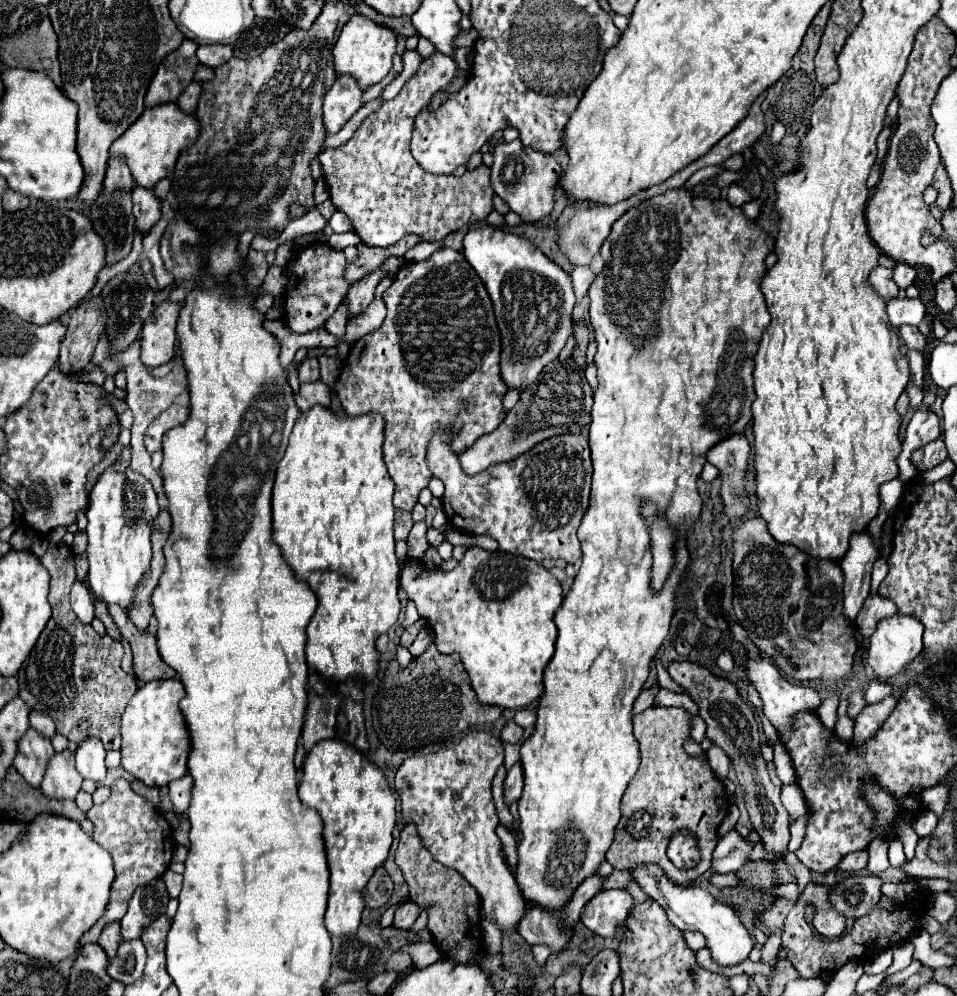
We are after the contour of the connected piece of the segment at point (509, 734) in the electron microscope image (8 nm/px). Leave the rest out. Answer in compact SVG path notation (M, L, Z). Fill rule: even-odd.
M507 720L505 726L503 726L503 730L501 730L501 736L499 736L499 738L501 738L503 742L515 744L515 742L521 740L521 736L523 736L523 728L517 726L513 720Z

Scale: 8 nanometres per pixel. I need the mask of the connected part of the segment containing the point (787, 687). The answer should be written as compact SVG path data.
M747 658L743 662L743 668L745 668L745 676L747 680L755 686L755 690L759 692L761 700L763 700L763 710L765 710L765 716L771 720L771 724L775 726L775 730L781 734L781 732L787 732L789 726L793 724L793 716L801 710L807 710L807 708L817 708L821 704L821 696L819 696L819 690L811 688L811 686L797 686L797 684L789 684L781 674L779 670L775 668L775 664L767 658Z

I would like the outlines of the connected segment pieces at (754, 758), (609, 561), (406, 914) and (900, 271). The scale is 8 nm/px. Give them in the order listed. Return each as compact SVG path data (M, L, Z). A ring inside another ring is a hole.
M687 660L671 662L667 670L669 670L669 676L699 706L699 716L707 724L707 738L715 746L723 748L727 752L727 756L731 758L733 768L735 768L737 778L739 778L739 784L741 784L743 794L745 794L745 804L747 804L753 828L761 836L759 842L763 844L765 852L775 856L775 858L783 856L783 852L787 850L787 842L789 842L791 818L785 812L785 806L781 804L779 790L769 780L767 764L761 756L761 738L759 738L759 728L755 722L753 706L739 696L737 688L731 682L713 676L707 668L701 668L693 662L687 662Z
M673 188L665 194L653 196L649 200L643 200L639 206L629 208L611 228L611 234L601 246L603 256L603 270L595 276L593 284L589 286L589 316L591 316L591 328L593 336L597 340L597 376L599 376L599 388L593 396L593 408L591 408L591 426L589 426L589 448L593 458L593 486L591 486L591 502L589 508L581 520L581 526L577 528L577 538L583 548L583 562L575 576L575 582L567 596L563 598L563 604L555 612L555 626L559 630L557 644L555 644L555 656L545 668L545 690L539 698L537 708L537 722L535 732L523 742L521 746L521 768L523 768L523 796L519 800L519 814L521 814L521 834L523 840L519 840L517 852L519 852L519 868L517 868L517 884L529 904L539 904L549 910L563 908L575 888L587 878L593 876L599 864L605 860L605 854L613 842L613 830L621 816L621 796L625 794L625 788L629 786L629 780L635 776L639 768L639 746L633 736L633 716L631 708L635 698L641 694L643 682L649 676L649 664L653 662L653 656L657 654L661 642L669 634L669 624L673 616L673 596L677 590L677 584L687 568L689 552L685 548L685 538L693 522L699 518L701 512L701 496L697 492L697 478L701 476L701 470L705 466L705 454L709 448L713 448L719 440L743 434L745 426L751 422L751 404L755 400L753 390L753 358L757 354L761 334L765 326L769 326L769 312L765 306L765 296L759 288L761 278L765 276L765 256L773 250L773 238L755 222L749 220L741 208L731 206L727 200L709 200L705 196L693 196L691 190L685 188ZM641 500L653 500L659 510L667 516L667 520L677 530L677 560L673 566L673 574L665 582L665 588L661 592L651 592L649 588L649 568L651 568L651 552L649 552L649 532L647 522L643 516L639 516L639 502ZM569 828L575 830L577 838L569 838Z
M403 902L401 906L397 906L395 910L395 918L393 918L393 926L401 928L401 930L409 930L413 926L413 922L419 916L419 906L415 902Z
M897 264L895 266L895 274L893 274L893 280L897 282L899 288L909 288L913 282L915 282L915 268L913 266L907 266L907 264Z

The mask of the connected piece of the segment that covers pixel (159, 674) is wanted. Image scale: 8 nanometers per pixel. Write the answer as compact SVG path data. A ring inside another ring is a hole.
M113 608L109 612L113 622L119 626L121 634L127 638L131 652L133 652L133 672L137 680L151 682L151 680L163 680L163 678L175 678L177 672L169 668L157 650L157 640L149 632L141 632L135 628L135 624L121 612L121 608Z

